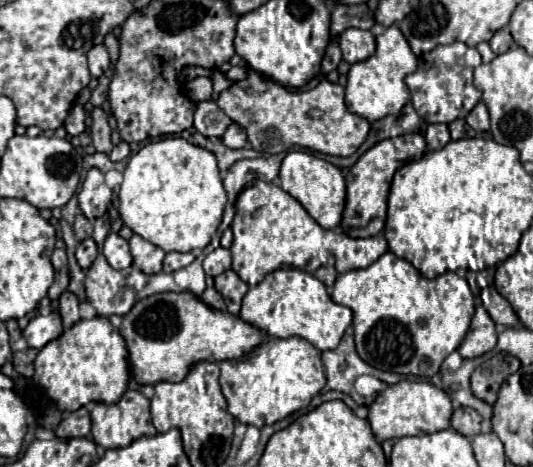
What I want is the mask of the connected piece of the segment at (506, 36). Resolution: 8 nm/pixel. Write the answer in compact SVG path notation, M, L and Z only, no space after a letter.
M500 29L500 31L496 31L494 37L490 39L490 47L492 47L492 51L498 55L498 53L506 53L508 49L512 49L512 47L516 47L516 45L514 45L514 39L512 39L510 31L508 31L508 29Z

